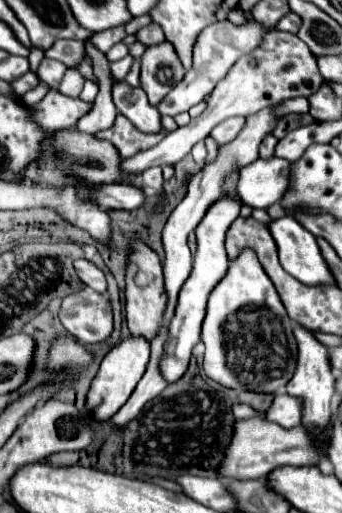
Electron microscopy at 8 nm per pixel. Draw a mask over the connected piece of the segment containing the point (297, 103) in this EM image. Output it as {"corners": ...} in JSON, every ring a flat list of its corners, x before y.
{"corners":[[303,97,289,99,289,101,281,101,279,105,281,105,281,109,285,109,287,113,291,113,291,111,295,111,295,113,307,113,307,111,309,111,309,101,303,99]]}

